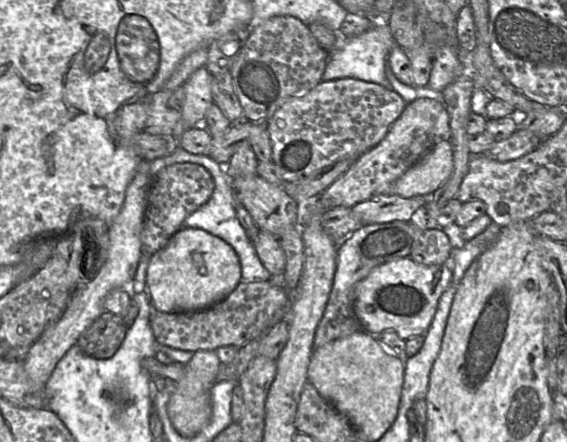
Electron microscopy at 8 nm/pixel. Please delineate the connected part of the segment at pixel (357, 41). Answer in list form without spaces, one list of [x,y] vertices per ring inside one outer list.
[[[372,16],[369,18],[374,26],[364,33],[344,39],[344,46],[329,53],[321,82],[331,81],[340,78],[356,78],[366,82],[372,82],[388,90],[392,85],[385,75],[385,64],[391,49],[396,45],[392,32],[388,26],[385,16]]]

